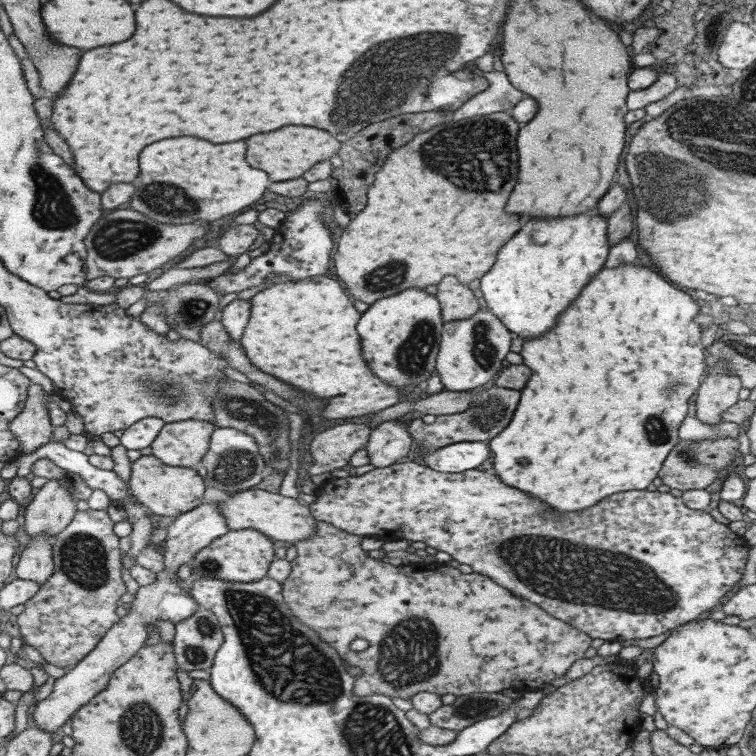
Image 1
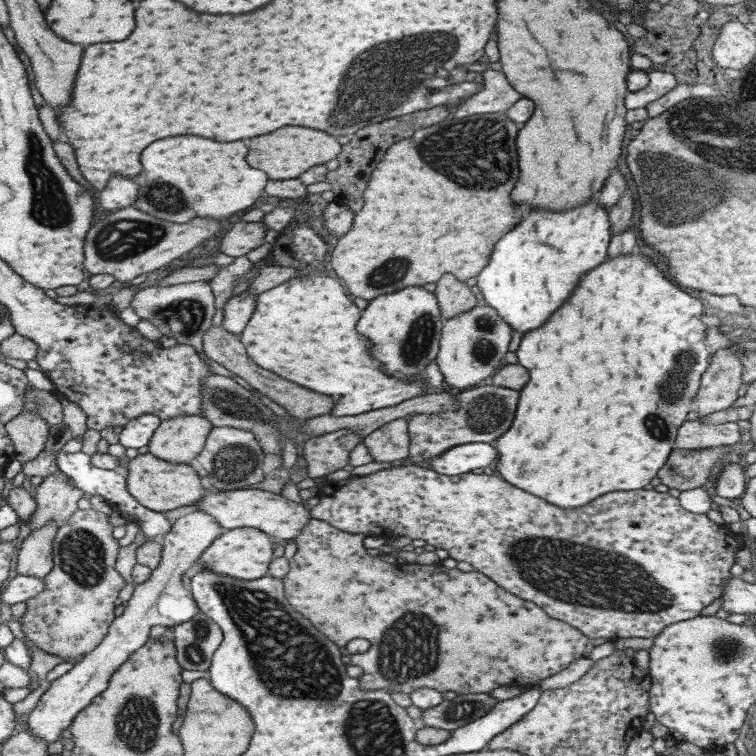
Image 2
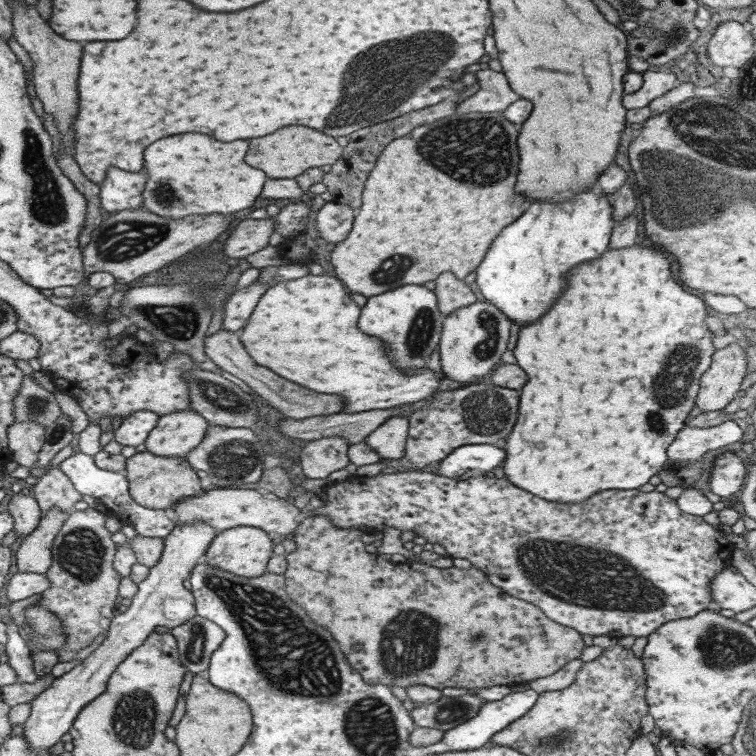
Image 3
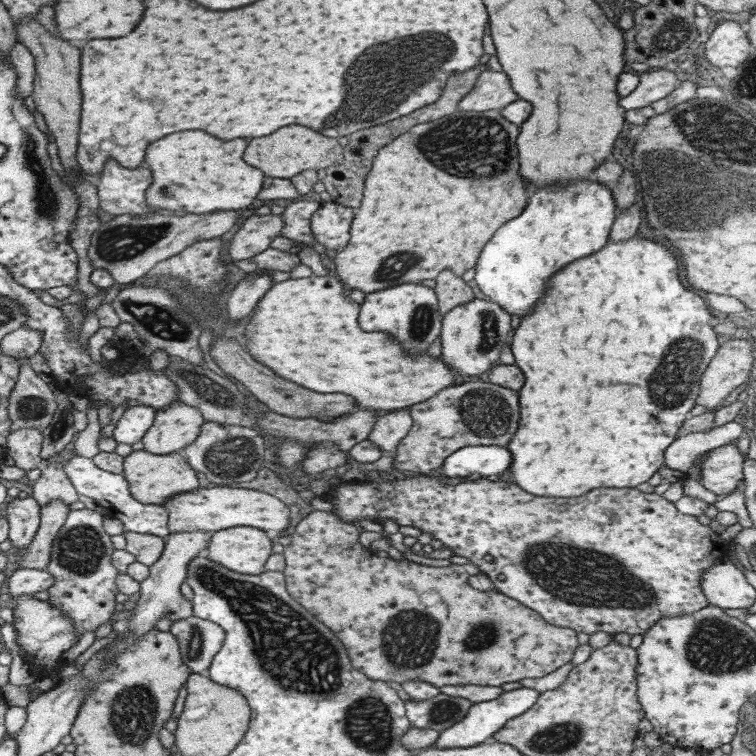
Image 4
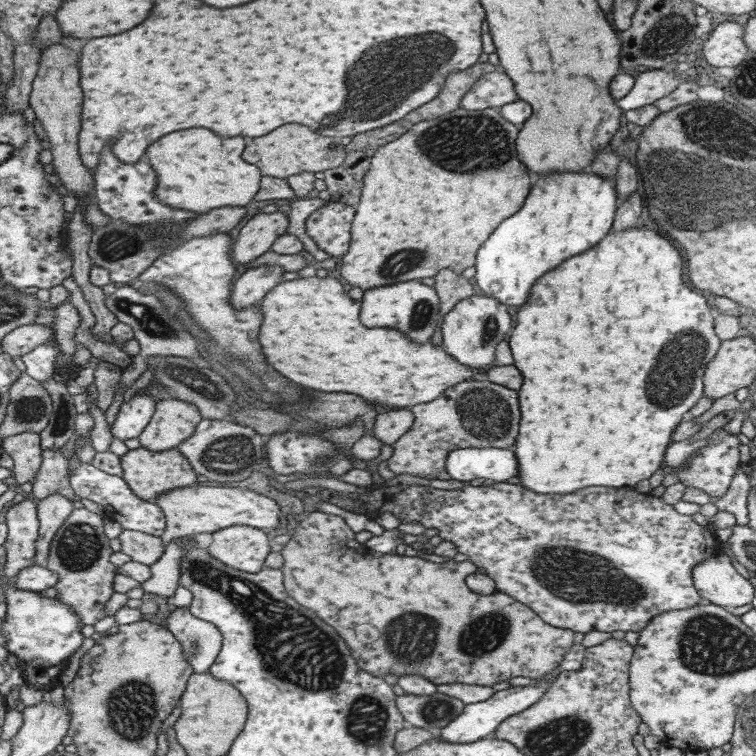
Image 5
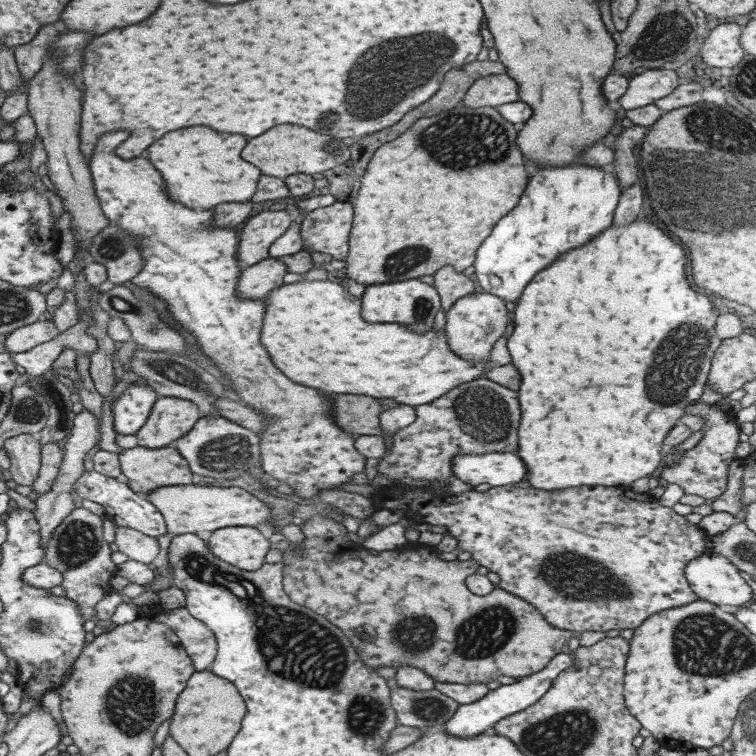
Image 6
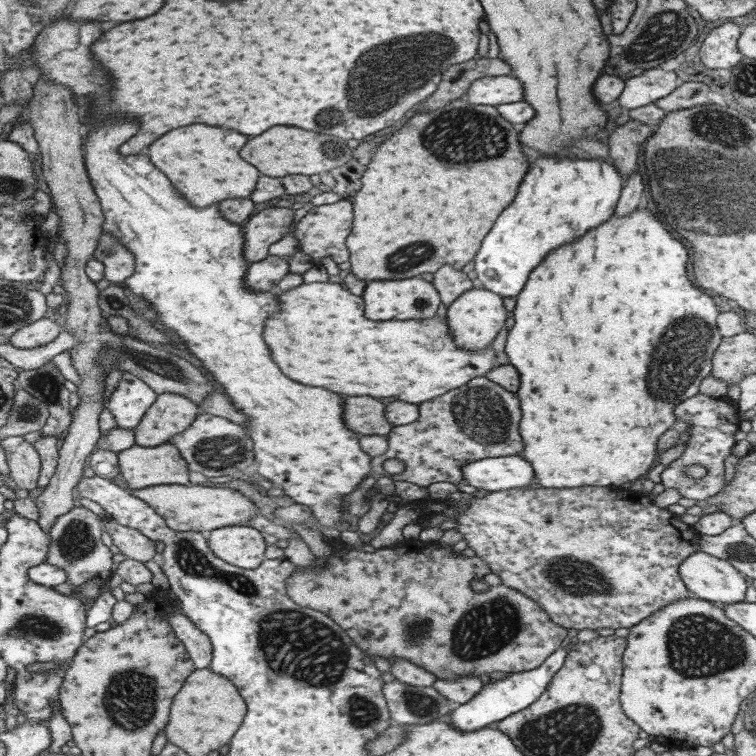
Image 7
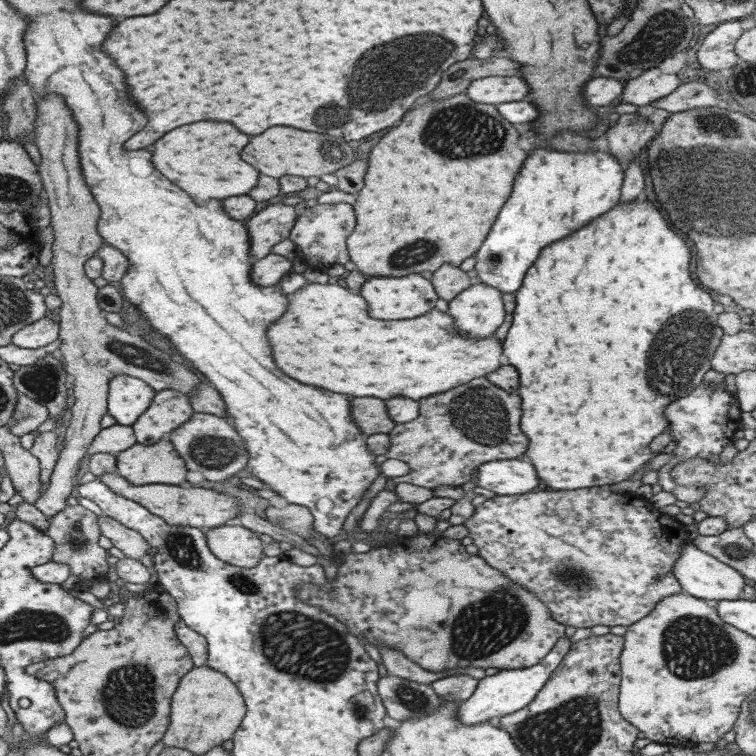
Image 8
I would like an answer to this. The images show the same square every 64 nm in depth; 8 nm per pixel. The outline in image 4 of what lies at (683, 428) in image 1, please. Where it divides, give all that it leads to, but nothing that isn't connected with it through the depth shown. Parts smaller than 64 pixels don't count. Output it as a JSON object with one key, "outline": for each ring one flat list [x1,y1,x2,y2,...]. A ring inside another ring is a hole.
{"outline":[[731,420,710,430,680,435,665,450,665,464,686,474,708,450,726,446,728,442,738,440,742,434,743,426]]}

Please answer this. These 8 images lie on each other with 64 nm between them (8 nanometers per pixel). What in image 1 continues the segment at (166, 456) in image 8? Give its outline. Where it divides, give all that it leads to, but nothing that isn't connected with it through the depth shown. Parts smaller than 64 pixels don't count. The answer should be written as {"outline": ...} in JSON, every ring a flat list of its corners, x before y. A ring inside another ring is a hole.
{"outline":[[153,455,142,456,131,466,132,473,128,484,130,494,136,502,146,507,151,514,175,517,202,504,204,492,208,486,195,468,170,467]]}

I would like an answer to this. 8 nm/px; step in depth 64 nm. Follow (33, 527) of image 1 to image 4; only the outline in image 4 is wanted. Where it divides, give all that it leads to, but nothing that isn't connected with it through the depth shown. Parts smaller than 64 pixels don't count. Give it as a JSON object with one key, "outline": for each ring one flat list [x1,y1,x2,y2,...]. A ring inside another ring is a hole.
{"outline":[[57,455,49,457,46,461,47,465,43,463,41,466,42,475,29,489,30,496,38,501,41,507,46,506,48,501,53,499,59,499,68,505,78,502,78,492,63,468,65,461]]}

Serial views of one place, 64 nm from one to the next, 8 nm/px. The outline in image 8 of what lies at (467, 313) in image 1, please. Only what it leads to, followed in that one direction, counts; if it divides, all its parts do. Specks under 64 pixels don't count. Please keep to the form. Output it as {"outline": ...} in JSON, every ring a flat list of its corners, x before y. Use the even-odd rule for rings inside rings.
{"outline":[[442,264,438,270,433,272,431,283,439,298,449,303,460,292,473,284,473,280,460,267]]}

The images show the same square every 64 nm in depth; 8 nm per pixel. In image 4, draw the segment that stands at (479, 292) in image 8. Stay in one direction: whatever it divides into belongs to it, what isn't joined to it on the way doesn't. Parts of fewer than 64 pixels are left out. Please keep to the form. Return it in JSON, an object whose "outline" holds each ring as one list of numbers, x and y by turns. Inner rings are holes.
{"outline":[[474,298,443,315,441,326,442,360,460,378,480,376,497,365,500,352,513,335,511,314,492,300]]}

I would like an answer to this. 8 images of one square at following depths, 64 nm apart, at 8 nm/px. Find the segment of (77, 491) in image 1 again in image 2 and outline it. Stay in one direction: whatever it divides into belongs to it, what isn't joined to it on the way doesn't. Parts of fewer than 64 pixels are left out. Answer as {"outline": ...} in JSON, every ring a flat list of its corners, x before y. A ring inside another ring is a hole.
{"outline":[[60,422,59,427,50,428,48,436,48,442,46,442,40,455,32,461,22,464,21,473,25,475,25,478,32,478,33,476,46,478,61,472,57,468,55,454,68,440,73,438,72,431,66,428,64,422]]}

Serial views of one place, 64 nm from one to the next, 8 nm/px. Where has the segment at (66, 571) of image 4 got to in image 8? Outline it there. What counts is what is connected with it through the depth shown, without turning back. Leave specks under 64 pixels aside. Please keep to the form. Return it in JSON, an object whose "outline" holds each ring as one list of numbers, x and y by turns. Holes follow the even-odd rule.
{"outline":[[68,505,62,512,54,515,49,521,50,527,45,532,54,542,55,552,51,561,58,562,58,564,68,564,72,576,78,578,79,586,88,585,88,590,91,587,90,584,104,581,108,568,110,568,106,561,109,553,98,543,98,538,102,534,96,515,82,505]]}

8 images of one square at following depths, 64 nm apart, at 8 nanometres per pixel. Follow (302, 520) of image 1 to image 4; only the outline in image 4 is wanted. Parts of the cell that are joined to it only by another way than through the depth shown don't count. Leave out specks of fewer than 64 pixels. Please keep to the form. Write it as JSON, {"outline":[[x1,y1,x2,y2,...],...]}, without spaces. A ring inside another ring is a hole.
{"outline":[[219,486,215,488,199,487,193,492,183,493,164,505,169,510,168,529,170,534,178,532,211,532,212,534,234,526,252,526,269,535,280,533,290,526,290,508,278,498,248,488]]}

